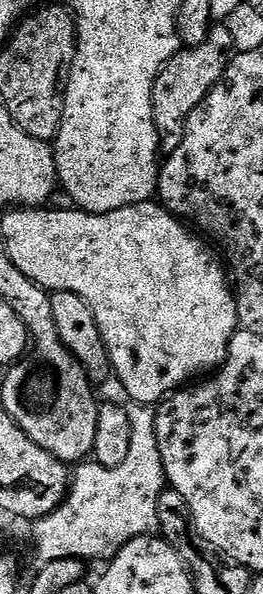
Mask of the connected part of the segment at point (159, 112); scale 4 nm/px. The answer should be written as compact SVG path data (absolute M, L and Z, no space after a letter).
M225 25L212 26L208 39L196 47L181 49L161 69L153 85L153 113L164 152L176 151L185 137L187 119L209 97L209 93L223 80L236 54L233 36Z

